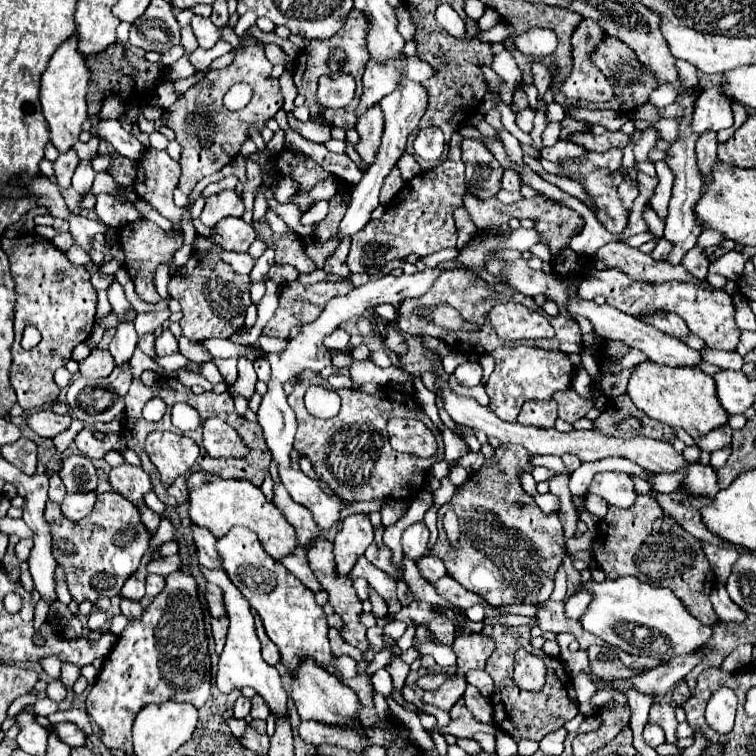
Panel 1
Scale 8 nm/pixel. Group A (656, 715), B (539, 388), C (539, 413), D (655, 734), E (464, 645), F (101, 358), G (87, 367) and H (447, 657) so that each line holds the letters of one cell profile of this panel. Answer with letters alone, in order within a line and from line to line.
A
B
C
D
E
F G
H

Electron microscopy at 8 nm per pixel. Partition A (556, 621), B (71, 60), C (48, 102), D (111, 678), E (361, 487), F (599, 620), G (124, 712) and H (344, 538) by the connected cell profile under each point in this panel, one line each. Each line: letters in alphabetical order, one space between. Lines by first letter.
A
B C
D G
E
F
H

